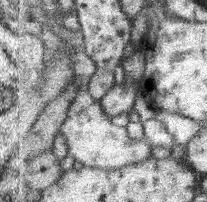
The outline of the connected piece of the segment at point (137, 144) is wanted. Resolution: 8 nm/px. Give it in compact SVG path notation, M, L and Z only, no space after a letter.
M78 49L71 55L75 79L79 83L78 97L68 111L67 120L61 130L68 142L70 154L84 166L102 168L103 170L119 170L124 166L140 163L152 157L152 147L147 139L128 137L126 126L117 126L112 118L102 109L100 100L94 99L89 90L92 76L99 69L97 61L88 55L86 49Z

